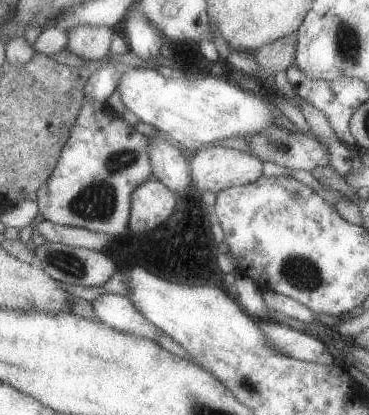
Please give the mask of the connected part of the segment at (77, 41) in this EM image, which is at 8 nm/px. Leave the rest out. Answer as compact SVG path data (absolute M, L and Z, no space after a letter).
M78 26L69 32L68 49L83 60L103 60L111 55L112 39L116 31L110 26Z

